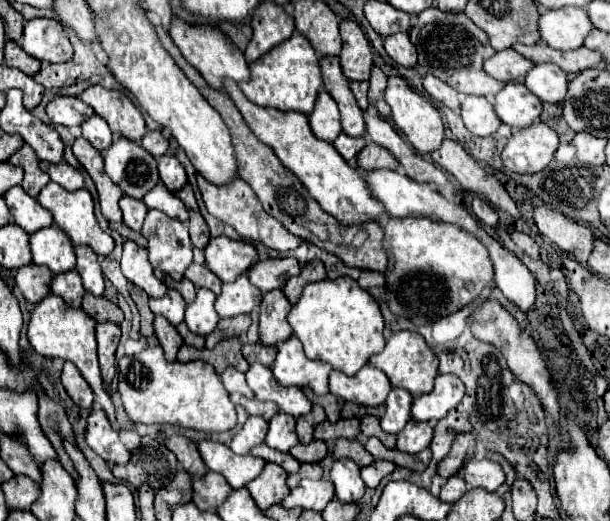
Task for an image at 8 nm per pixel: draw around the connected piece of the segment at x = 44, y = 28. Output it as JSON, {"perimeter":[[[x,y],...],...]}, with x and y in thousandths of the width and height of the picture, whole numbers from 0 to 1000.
{"perimeter":[[[59,35],[43,42],[33,88],[46,107],[62,111],[66,119],[108,119],[118,111],[118,84],[105,61],[105,50],[89,35]]]}

